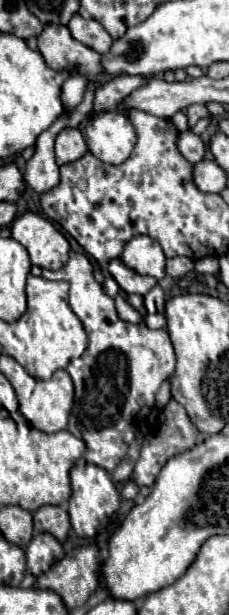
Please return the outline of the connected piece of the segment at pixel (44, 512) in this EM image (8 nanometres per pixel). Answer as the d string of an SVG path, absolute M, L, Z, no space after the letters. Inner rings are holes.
M45 505L37 509L33 513L33 525L35 525L35 533L49 533L61 543L65 543L67 533L71 529L67 509L55 505Z

